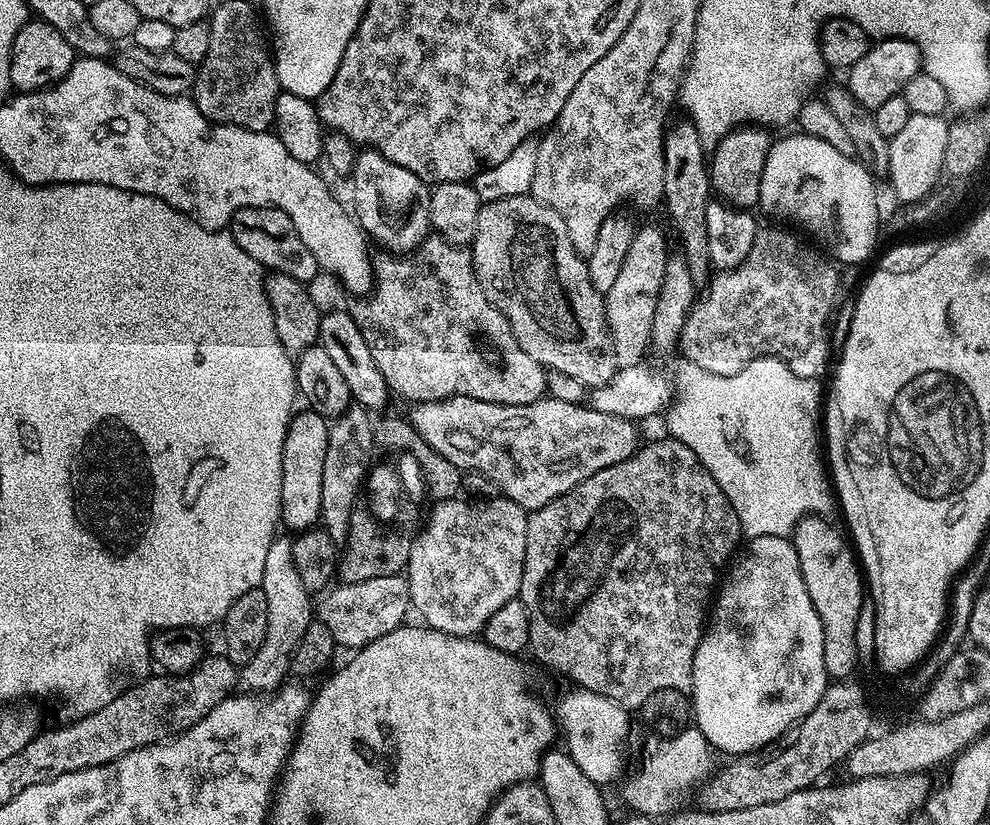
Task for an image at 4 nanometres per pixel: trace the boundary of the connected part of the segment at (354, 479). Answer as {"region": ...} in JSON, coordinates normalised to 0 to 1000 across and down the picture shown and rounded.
{"region":[[[357,492],[351,495],[340,509],[334,510],[331,520],[329,561],[325,565],[325,618],[323,629],[327,644],[340,657],[351,656],[355,642],[356,625],[362,621],[360,605],[365,605],[366,593],[372,581],[373,568],[378,562],[378,509],[373,496]]]}

